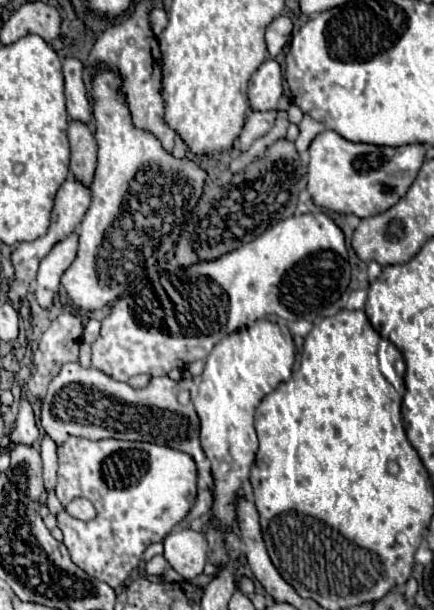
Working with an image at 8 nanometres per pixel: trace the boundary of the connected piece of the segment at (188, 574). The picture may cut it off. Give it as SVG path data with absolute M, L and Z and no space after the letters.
M175 530L165 540L165 558L185 580L199 576L207 562L207 542L199 532Z

